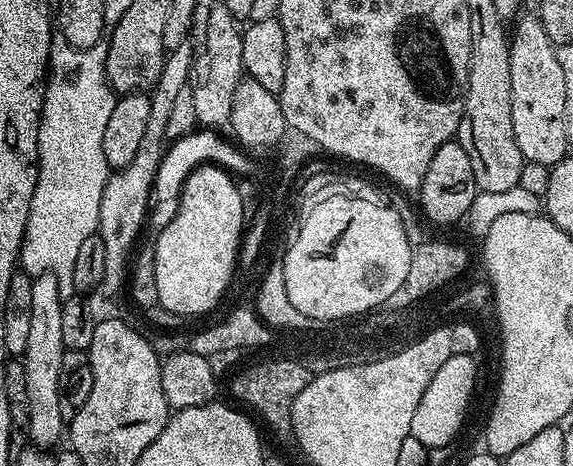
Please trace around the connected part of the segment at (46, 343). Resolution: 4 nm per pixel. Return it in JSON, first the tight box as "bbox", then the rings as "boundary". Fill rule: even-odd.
{"bbox":[24,273,67,450],"boundary":[[[44,273],[33,278],[31,287],[31,328],[27,338],[27,351],[24,355],[25,370],[27,371],[27,403],[29,404],[29,440],[36,448],[52,450],[57,440],[62,440],[67,429],[67,422],[59,412],[59,363],[63,363],[66,347],[62,336],[63,299],[59,295],[59,283],[55,275]]]}

